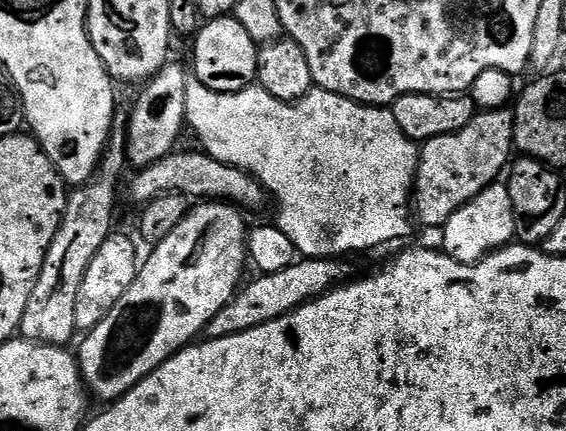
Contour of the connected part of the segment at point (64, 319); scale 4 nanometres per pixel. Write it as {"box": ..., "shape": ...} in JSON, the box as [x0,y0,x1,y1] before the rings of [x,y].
{"box":[21,113,128,347],"shape":[[[115,113],[110,139],[94,174],[83,186],[69,191],[62,223],[44,256],[44,268],[36,280],[36,288],[32,288],[32,296],[28,296],[28,308],[24,308],[21,337],[61,347],[70,344],[66,342],[76,337],[76,296],[80,293],[80,283],[84,281],[84,272],[88,272],[88,264],[92,264],[92,256],[100,252],[100,244],[104,244],[115,229],[114,205],[118,202],[118,181],[128,170],[127,121],[125,113]]]}

